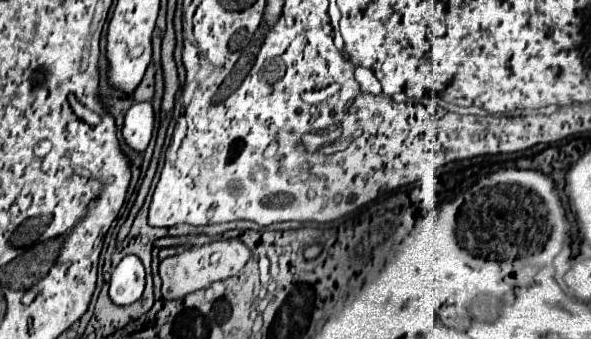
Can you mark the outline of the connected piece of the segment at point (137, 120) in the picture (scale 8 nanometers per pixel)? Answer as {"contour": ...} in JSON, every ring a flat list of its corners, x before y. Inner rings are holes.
{"contour":[[150,102,134,104,126,116,122,126,122,138,134,152,144,152,154,130,154,110]]}

